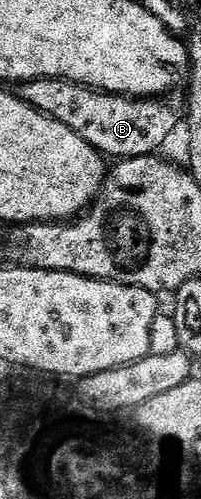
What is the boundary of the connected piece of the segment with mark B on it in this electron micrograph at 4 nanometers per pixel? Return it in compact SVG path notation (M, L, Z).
M38 78L24 82L18 87L18 97L29 103L34 110L40 110L45 116L73 128L81 140L85 140L100 154L111 160L125 158L149 158L170 140L184 121L185 110L182 105L158 98L129 98L126 94L107 94L104 90L95 90L92 86L82 86L80 82L67 82L63 78Z

